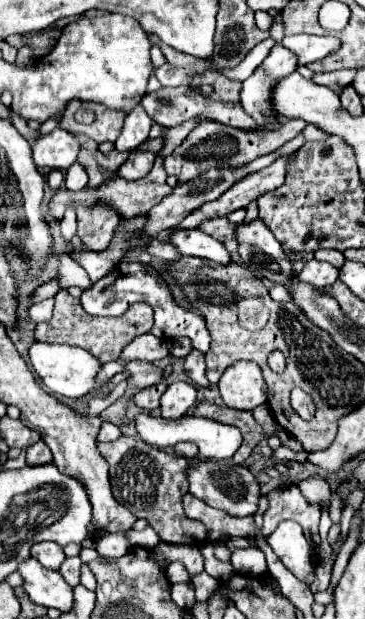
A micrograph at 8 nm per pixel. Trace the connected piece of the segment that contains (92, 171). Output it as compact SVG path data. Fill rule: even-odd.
M77 136L81 140L81 152L79 152L79 158L77 162L87 170L89 174L89 184L87 188L93 190L93 188L99 188L105 180L115 180L119 176L119 168L121 164L129 158L131 152L119 152L119 150L113 150L109 154L101 154L97 150L97 144L85 136Z

